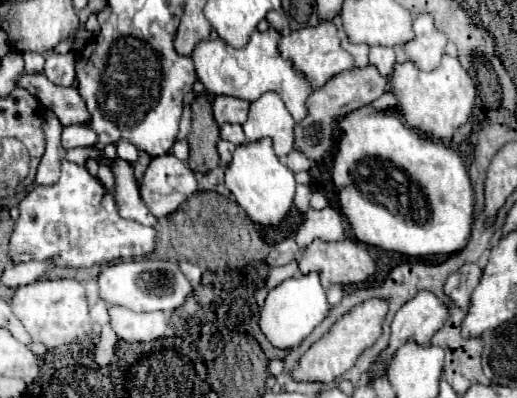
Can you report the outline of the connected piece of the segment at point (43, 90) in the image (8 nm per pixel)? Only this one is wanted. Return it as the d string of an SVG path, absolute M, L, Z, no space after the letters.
M42 72L22 74L22 78L18 78L18 86L30 90L30 94L34 94L42 102L42 106L50 106L62 126L86 126L90 122L90 112L86 110L86 102L82 102L76 86L58 88Z

